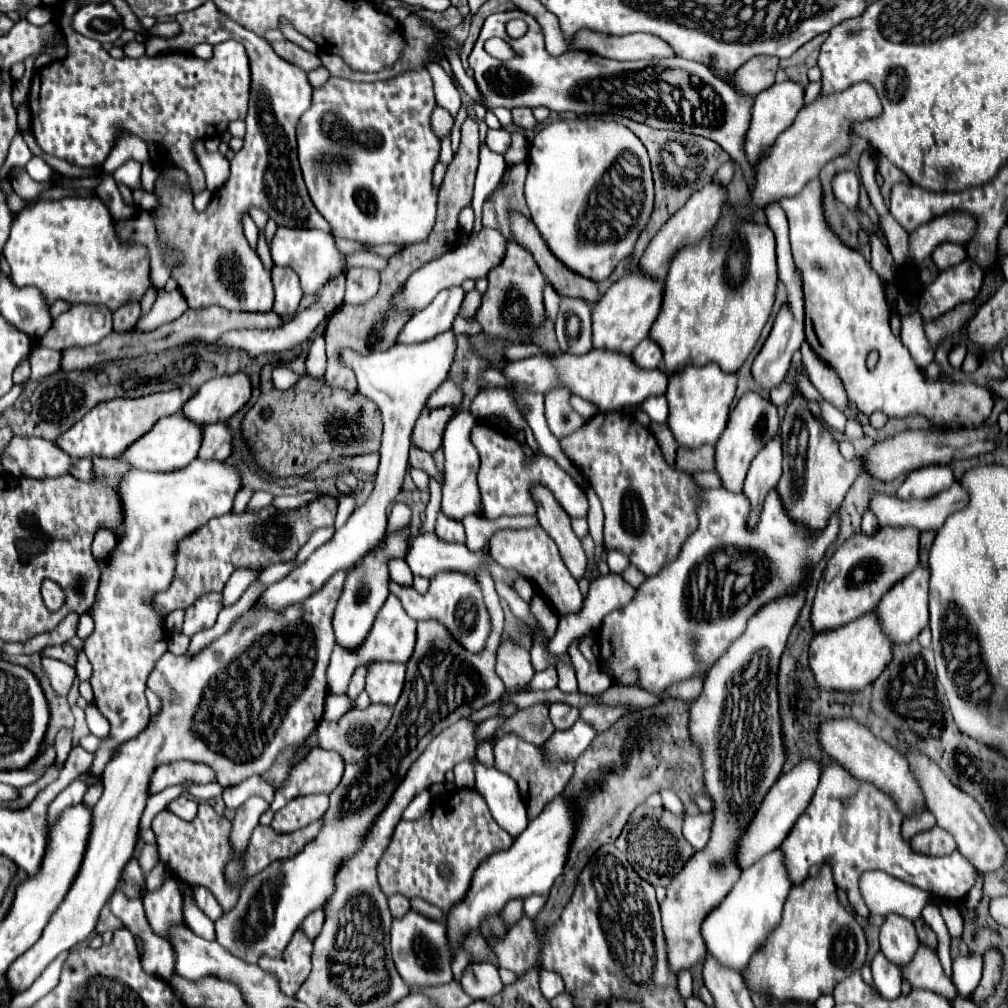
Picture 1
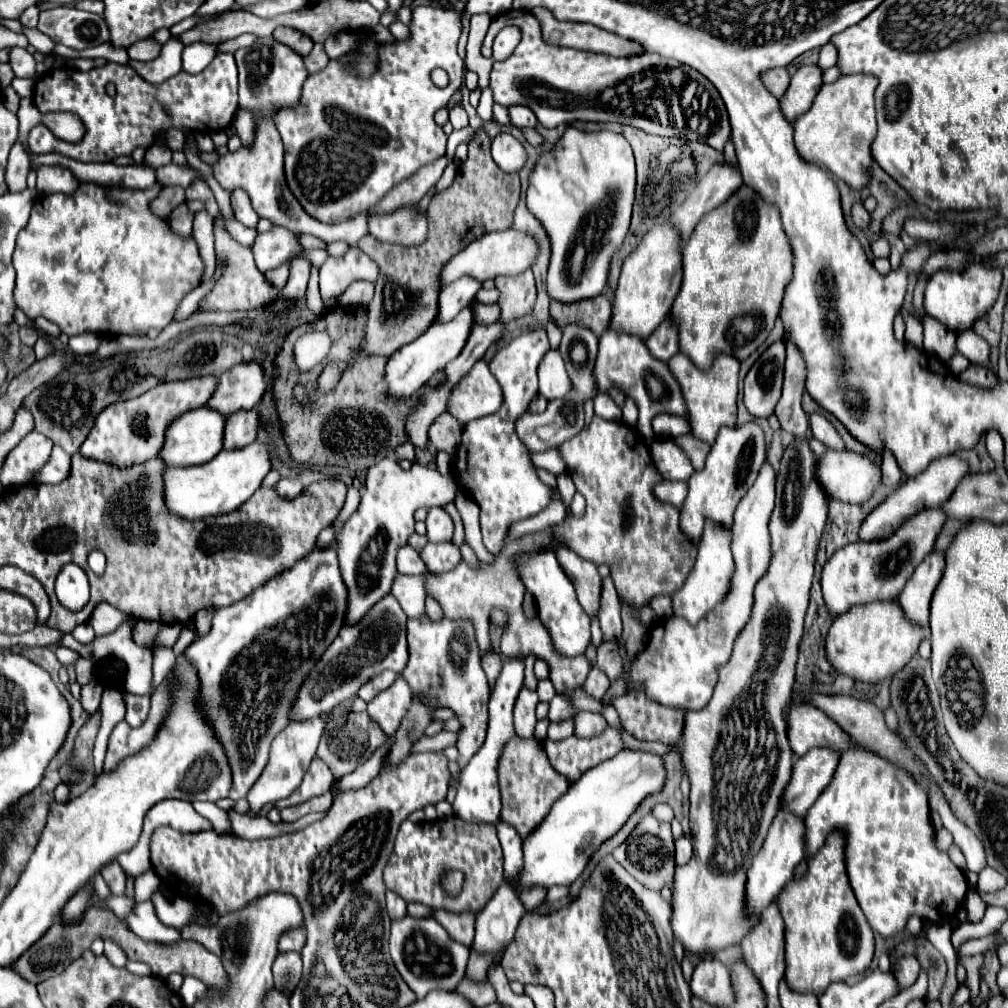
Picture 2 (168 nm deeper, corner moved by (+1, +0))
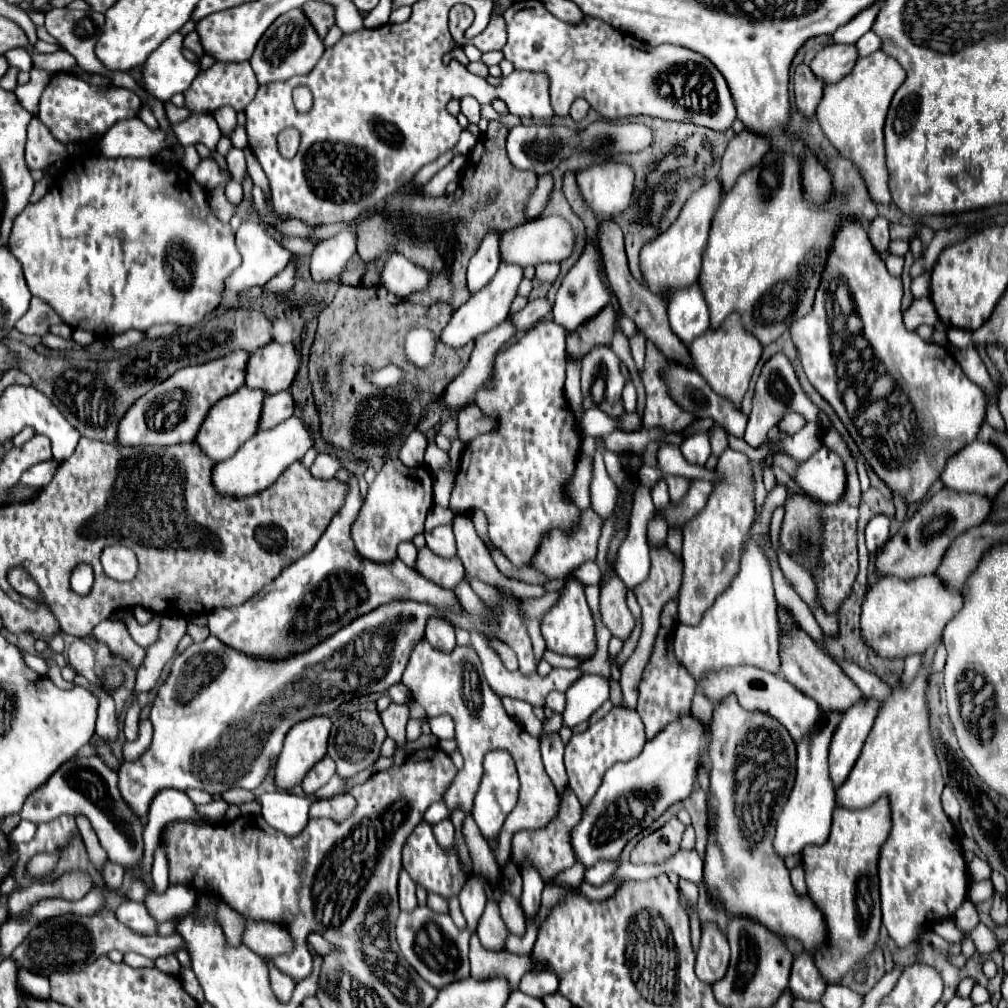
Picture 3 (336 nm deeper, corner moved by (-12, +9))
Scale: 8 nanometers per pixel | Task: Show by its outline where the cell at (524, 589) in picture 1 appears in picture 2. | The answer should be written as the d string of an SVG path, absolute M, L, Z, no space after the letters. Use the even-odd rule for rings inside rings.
M457 491L454 503L463 522L467 543L480 561L483 563L493 563L495 556L488 552L482 541L479 522L480 509L478 505L462 491Z

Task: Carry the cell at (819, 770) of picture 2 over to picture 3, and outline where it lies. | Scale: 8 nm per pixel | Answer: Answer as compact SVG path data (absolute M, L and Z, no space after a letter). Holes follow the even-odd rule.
M863 698L857 706L851 706L837 724L829 746L829 776L835 788L847 780L877 712L879 702L875 698Z

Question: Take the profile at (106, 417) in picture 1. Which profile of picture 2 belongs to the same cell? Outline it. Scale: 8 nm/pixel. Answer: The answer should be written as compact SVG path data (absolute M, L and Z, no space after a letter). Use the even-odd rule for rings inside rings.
M204 375L184 381L160 383L156 385L156 389L150 389L148 393L132 401L114 403L98 415L96 425L92 427L92 431L88 433L86 441L80 447L80 453L88 459L112 463L120 469L154 459L160 455L160 445L164 445L164 431L168 429L168 423L172 423L186 411L204 407L214 391L216 391L216 377Z

